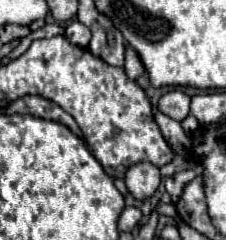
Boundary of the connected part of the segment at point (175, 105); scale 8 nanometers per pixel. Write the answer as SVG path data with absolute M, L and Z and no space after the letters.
M174 90L174 92L166 92L160 102L158 102L158 110L166 116L170 116L172 120L178 120L182 122L188 112L190 112L190 98L180 92L180 90Z

